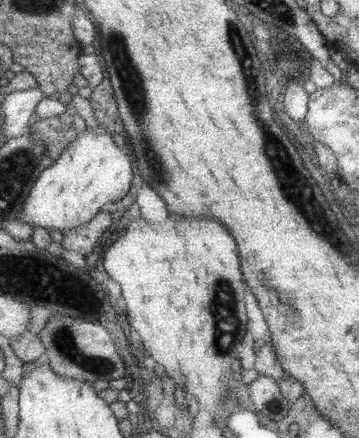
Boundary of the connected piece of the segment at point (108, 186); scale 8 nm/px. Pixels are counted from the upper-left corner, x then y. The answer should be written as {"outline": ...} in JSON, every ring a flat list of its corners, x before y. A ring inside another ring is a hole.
{"outline":[[98,127,94,131,81,134,67,151,54,164,46,169,32,187,31,195,23,205,20,220,34,227,73,228,79,224,89,223,109,203,123,201,132,191,131,182,135,177,132,159,111,139,111,134,104,128]]}

